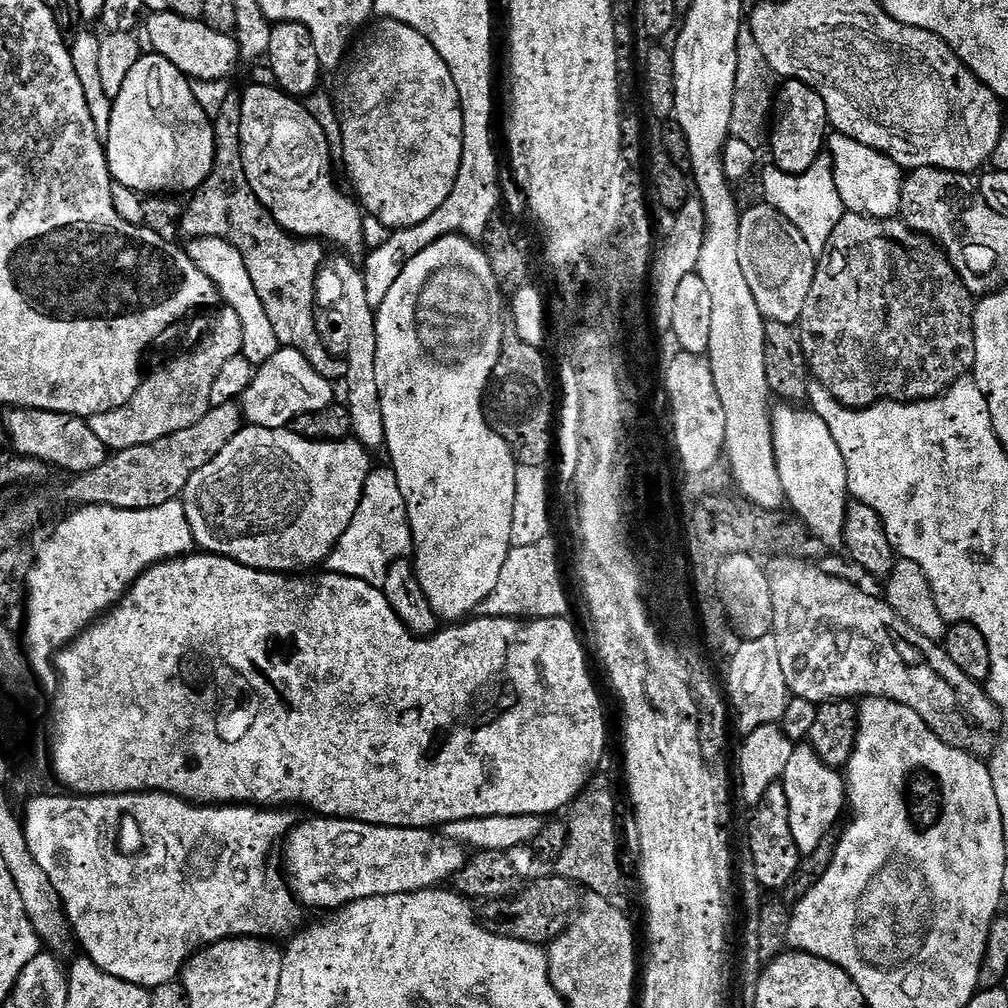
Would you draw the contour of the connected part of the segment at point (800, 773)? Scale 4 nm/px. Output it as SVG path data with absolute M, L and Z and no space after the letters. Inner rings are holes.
M800 746L795 749L792 757L788 761L785 772L782 777L784 785L784 794L786 802L788 803L788 822L790 834L793 842L796 844L797 851L800 852L801 857L814 854L814 850L818 850L818 846L829 839L832 827L836 824L836 819L840 816L840 811L845 811L846 808L846 784L842 779L841 773L835 768L827 768L816 753L812 751L811 747Z

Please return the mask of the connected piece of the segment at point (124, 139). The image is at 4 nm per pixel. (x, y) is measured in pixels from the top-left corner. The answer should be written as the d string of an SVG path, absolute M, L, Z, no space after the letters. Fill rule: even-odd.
M144 54L134 70L130 70L130 78L126 78L122 94L111 101L112 115L106 137L108 173L119 187L121 184L132 192L148 192L144 194L168 194L171 188L192 194L212 173L216 147L211 127L192 116L167 112L156 101L167 84L176 88L180 83L180 71L170 66L166 58Z

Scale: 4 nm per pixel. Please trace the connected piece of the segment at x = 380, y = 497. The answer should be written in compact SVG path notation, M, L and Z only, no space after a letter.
M383 467L377 472L376 469L369 471L362 502L354 514L354 522L350 522L346 534L336 543L326 561L327 571L331 575L348 576L351 580L359 580L364 586L383 585L388 567L407 557L412 548L406 502L398 490L397 478L391 467Z

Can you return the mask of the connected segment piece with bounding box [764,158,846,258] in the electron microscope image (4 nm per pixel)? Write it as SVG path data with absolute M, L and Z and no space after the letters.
M827 159L817 160L811 170L803 176L789 179L788 184L779 188L776 185L778 179L775 171L769 170L764 176L764 196L769 205L780 213L781 217L798 233L803 245L812 253L813 257L819 258L824 255L830 238L838 226L838 222L843 220L846 211L842 198L839 197L835 188L835 180L832 177L832 165Z

